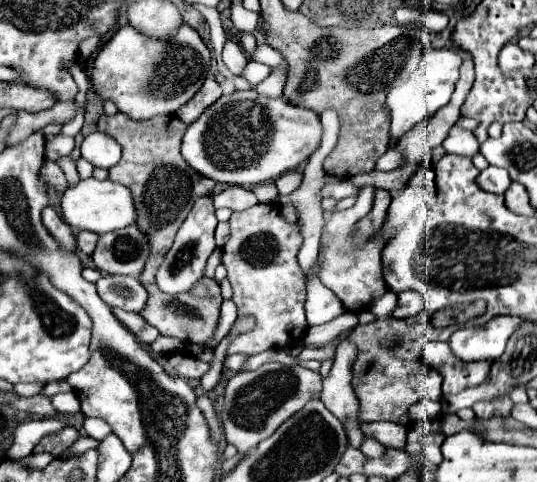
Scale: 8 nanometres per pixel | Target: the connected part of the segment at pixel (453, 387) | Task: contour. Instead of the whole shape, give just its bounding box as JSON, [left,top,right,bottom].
[424,342,490,394]

